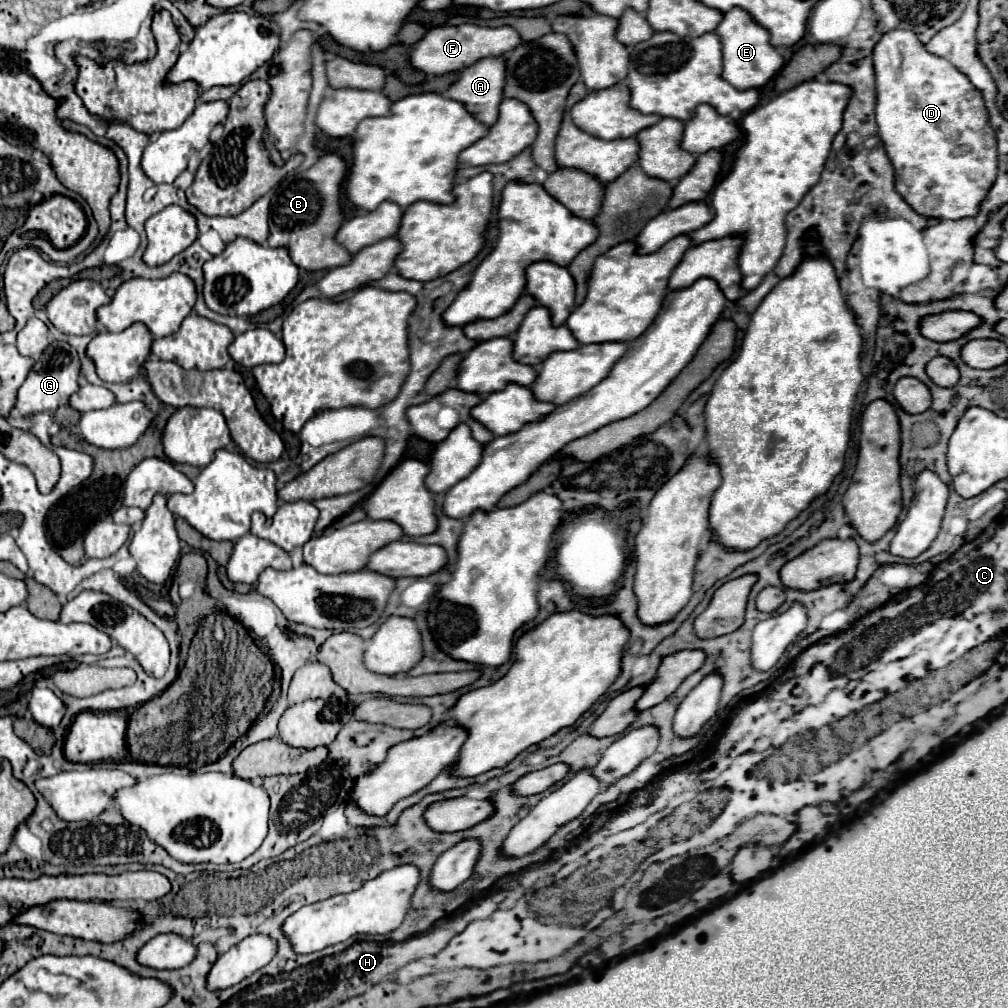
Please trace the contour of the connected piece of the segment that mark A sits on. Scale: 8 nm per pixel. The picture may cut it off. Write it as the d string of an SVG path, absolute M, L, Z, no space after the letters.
M484 58L468 66L448 88L446 96L464 108L484 126L498 120L498 106L504 90L504 58Z

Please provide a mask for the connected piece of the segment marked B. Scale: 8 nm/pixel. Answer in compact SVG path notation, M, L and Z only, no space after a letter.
M326 154L322 156L312 168L304 170L304 172L296 172L286 176L272 198L270 204L270 236L268 236L268 246L272 248L288 248L288 254L292 258L292 262L298 268L316 272L316 270L328 270L328 268L338 268L344 266L352 260L352 256L348 254L346 248L342 248L336 240L334 234L342 224L342 214L340 214L340 184L346 176L346 164L338 154Z

